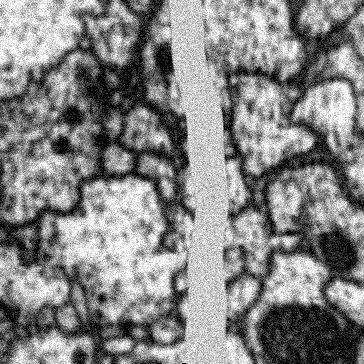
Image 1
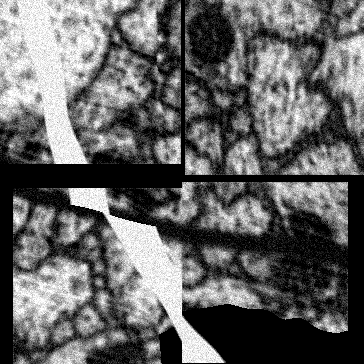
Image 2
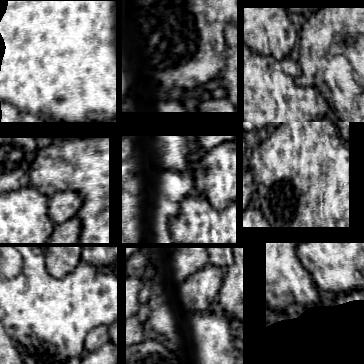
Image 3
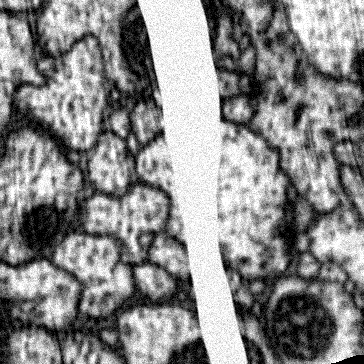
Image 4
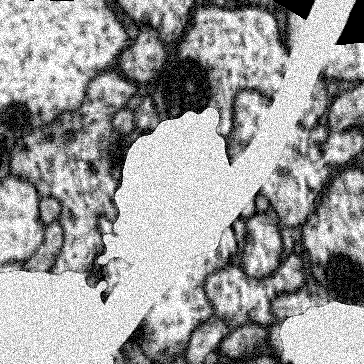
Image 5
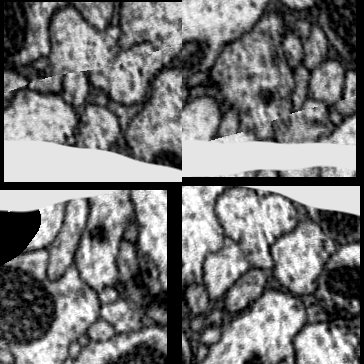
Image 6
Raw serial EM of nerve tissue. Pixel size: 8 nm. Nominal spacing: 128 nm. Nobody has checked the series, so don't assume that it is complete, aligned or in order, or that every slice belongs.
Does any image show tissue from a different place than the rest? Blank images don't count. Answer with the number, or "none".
none

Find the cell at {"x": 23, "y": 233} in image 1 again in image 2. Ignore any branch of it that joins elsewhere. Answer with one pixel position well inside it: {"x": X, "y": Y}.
{"x": 88, "y": 248}

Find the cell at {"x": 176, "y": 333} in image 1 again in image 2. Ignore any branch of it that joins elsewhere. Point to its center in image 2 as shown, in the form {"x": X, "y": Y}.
{"x": 189, "y": 270}

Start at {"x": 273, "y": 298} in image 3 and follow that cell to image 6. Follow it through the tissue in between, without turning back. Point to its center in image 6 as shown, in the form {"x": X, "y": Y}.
{"x": 299, "y": 257}

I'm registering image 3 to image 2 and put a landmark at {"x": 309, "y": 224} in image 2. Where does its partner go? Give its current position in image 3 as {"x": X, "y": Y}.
{"x": 283, "y": 203}

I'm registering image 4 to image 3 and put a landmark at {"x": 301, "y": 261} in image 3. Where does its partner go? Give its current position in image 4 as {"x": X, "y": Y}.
{"x": 70, "y": 291}

